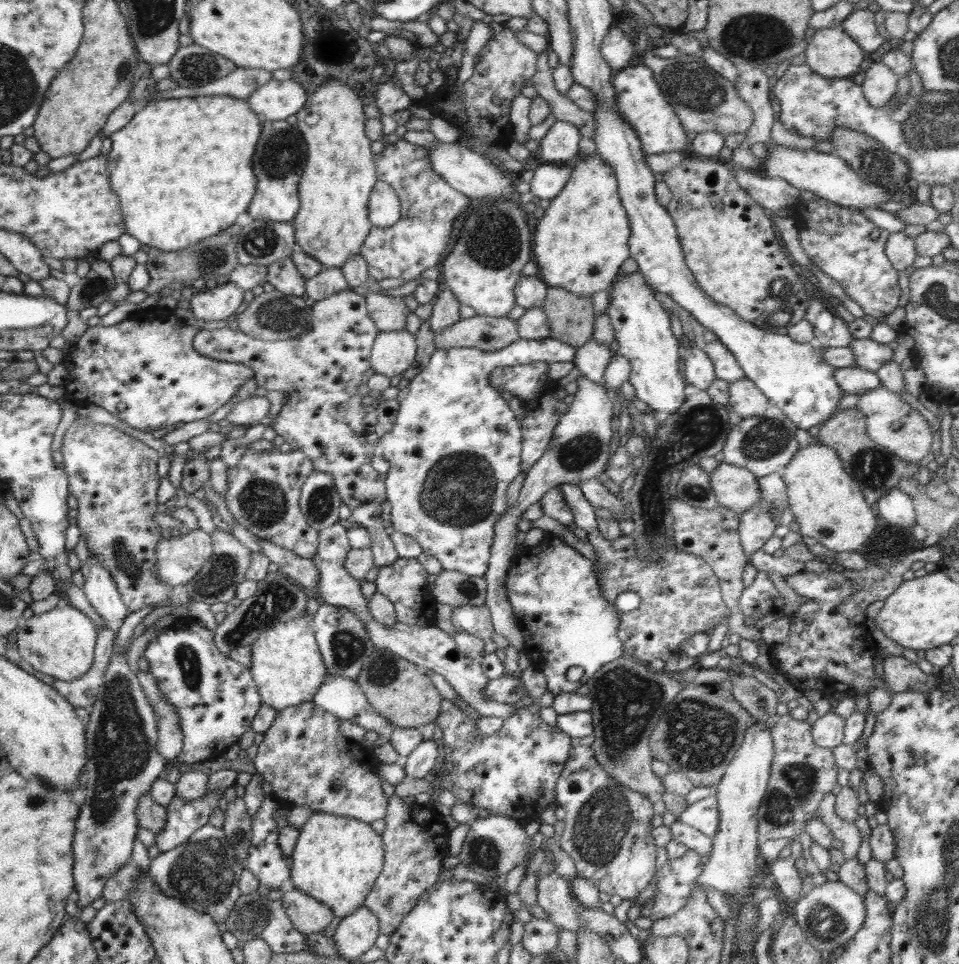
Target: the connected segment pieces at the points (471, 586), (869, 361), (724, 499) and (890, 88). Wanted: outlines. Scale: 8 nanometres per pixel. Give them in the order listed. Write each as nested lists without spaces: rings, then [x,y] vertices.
[[[442,569],[437,574],[435,588],[431,591],[431,594],[436,599],[436,602],[450,604],[453,607],[463,604],[480,606],[486,602],[486,581],[484,577],[468,576],[458,571]]]
[[[862,338],[852,340],[852,344],[848,344],[848,347],[852,347],[854,355],[856,355],[856,364],[866,370],[876,371],[882,364],[890,362],[892,356],[894,356],[893,349],[886,343],[877,343],[874,339]]]
[[[720,462],[714,471],[710,472],[710,485],[719,504],[739,515],[750,510],[760,500],[757,476],[728,462]]]
[[[873,62],[865,72],[861,89],[866,100],[876,108],[888,106],[896,94],[899,77],[882,62]]]

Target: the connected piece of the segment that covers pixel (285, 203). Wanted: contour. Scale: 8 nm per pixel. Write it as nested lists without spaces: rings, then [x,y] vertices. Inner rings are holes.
[[[262,120],[260,141],[252,158],[252,168],[256,174],[256,195],[248,208],[248,215],[254,220],[267,219],[271,222],[293,222],[300,211],[298,187],[304,168],[307,166],[307,147],[296,125],[284,122]]]

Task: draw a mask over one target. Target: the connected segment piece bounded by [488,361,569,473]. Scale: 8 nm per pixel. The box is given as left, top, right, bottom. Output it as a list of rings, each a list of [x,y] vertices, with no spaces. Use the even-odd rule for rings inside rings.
[[[542,361],[533,362],[527,365],[516,365],[500,368],[497,373],[490,374],[490,385],[497,385],[499,389],[507,390],[521,401],[522,406],[522,452],[521,452],[521,472],[528,472],[530,467],[540,458],[548,449],[554,428],[560,423],[560,418],[568,412],[569,399],[559,400],[554,395],[556,390],[555,382],[540,383],[542,374],[548,372],[549,363]]]

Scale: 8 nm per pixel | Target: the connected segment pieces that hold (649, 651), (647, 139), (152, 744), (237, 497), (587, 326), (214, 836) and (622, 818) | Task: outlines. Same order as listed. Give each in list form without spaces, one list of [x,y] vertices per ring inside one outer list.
[[[564,483],[560,485],[560,490],[574,515],[573,527],[584,529],[586,541],[594,546],[594,569],[604,597],[614,603],[620,592],[635,592],[640,596],[640,605],[636,610],[619,611],[619,638],[626,657],[634,657],[644,664],[650,664],[655,659],[666,662],[679,655],[680,644],[689,634],[706,632],[723,622],[727,609],[718,578],[702,558],[678,550],[675,546],[660,550],[650,560],[640,560],[636,556],[636,546],[631,535],[608,540],[600,534],[595,508],[586,500],[578,485]]]
[[[639,64],[616,70],[613,74],[612,85],[616,89],[616,105],[620,107],[620,113],[624,113],[624,119],[632,125],[633,130],[636,130],[646,154],[684,151],[689,146],[691,141],[688,140],[688,132],[662,93],[660,85],[656,83],[650,68]]]
[[[148,605],[143,610],[131,612],[124,618],[122,627],[117,633],[117,648],[111,657],[108,667],[103,675],[103,686],[98,692],[96,702],[90,706],[90,715],[86,722],[86,741],[83,776],[86,778],[86,790],[88,796],[79,811],[76,821],[76,834],[72,844],[72,856],[74,857],[73,877],[75,882],[77,905],[80,908],[91,905],[94,900],[102,898],[108,878],[116,874],[120,866],[124,866],[131,859],[134,840],[136,840],[139,822],[136,818],[136,806],[138,800],[146,794],[150,794],[152,784],[162,772],[168,761],[157,750],[157,724],[153,708],[145,698],[142,688],[139,686],[137,674],[134,674],[128,665],[127,653],[133,639],[134,629],[142,623],[156,605]]]
[[[277,448],[247,449],[238,464],[228,468],[229,490],[223,499],[235,521],[259,539],[268,539],[302,558],[311,559],[319,545],[319,531],[308,524],[300,510],[299,498],[304,482],[314,470],[310,458],[300,450],[284,453]]]
[[[549,287],[540,307],[550,322],[550,338],[575,349],[593,336],[595,315],[590,295],[576,295],[562,287]]]
[[[210,824],[198,828],[180,846],[152,858],[149,876],[163,896],[180,900],[186,906],[208,914],[214,922],[225,922],[236,900],[241,898],[239,878],[246,863],[237,860],[234,848],[228,844],[224,831]]]
[[[572,739],[565,770],[556,782],[556,802],[566,810],[564,831],[557,838],[562,850],[574,861],[580,878],[592,879],[600,892],[613,896],[617,900],[633,900],[650,884],[656,869],[656,843],[651,838],[654,800],[644,794],[622,786],[594,758],[594,750],[581,746]]]

